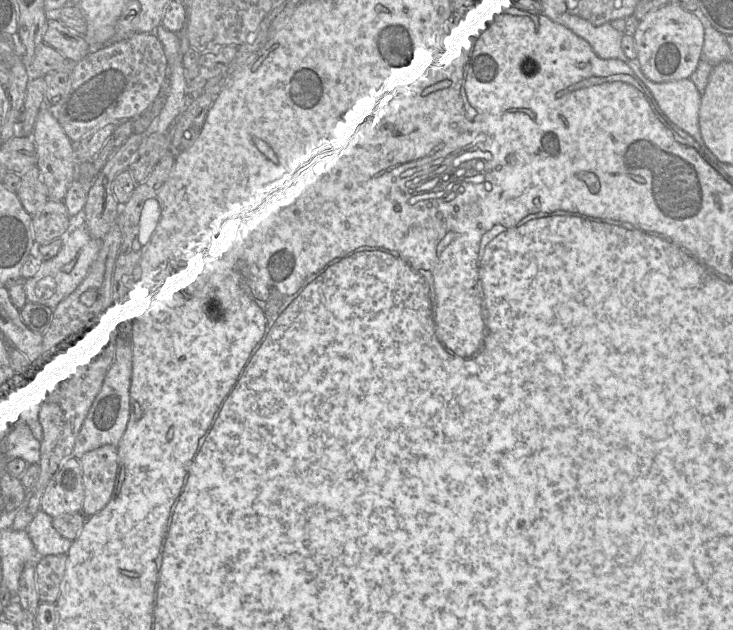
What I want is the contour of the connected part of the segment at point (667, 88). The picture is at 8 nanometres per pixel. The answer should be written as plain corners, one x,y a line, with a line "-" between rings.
639,67
639,79
652,94
662,113
674,124
698,143
706,146
699,126
701,93
688,79
656,83
649,80

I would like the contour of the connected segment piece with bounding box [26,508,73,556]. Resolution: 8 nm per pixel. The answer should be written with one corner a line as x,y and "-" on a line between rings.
41,508
36,512
26,531
33,542
38,556
68,553
72,542
60,535
53,526
53,517

